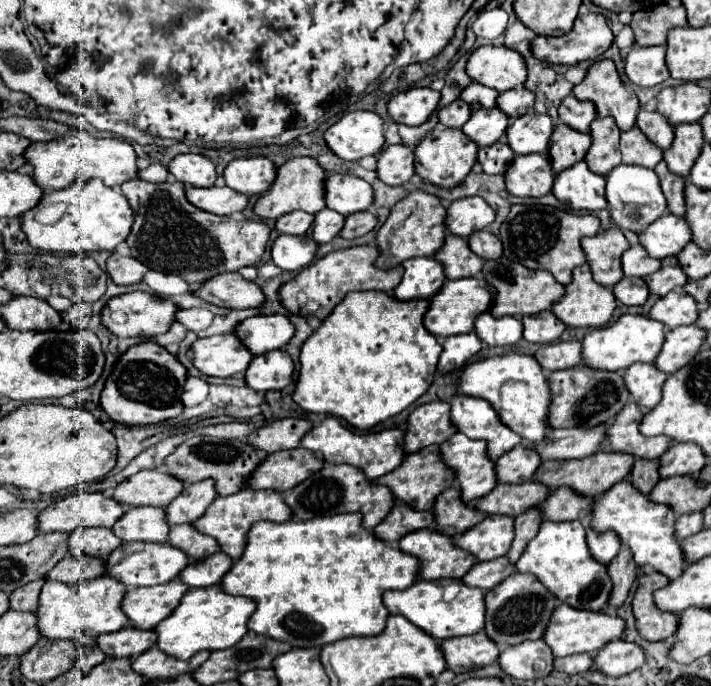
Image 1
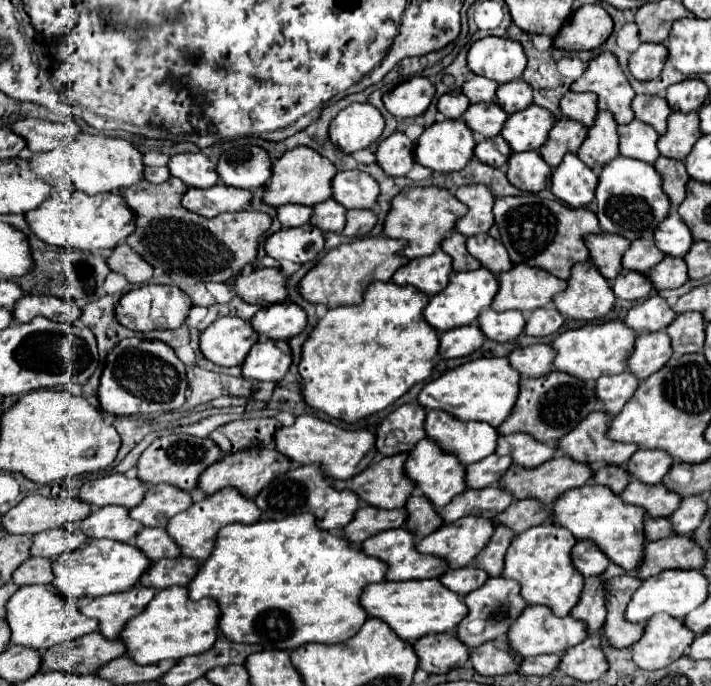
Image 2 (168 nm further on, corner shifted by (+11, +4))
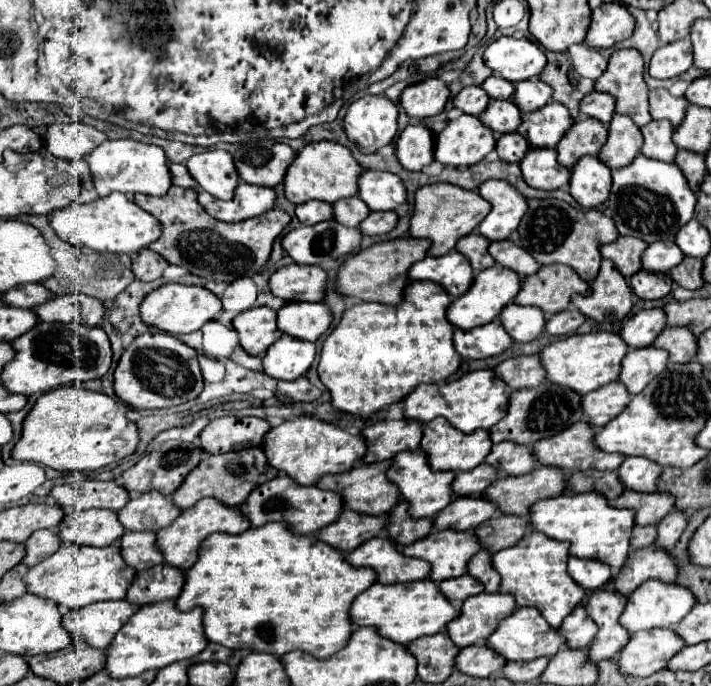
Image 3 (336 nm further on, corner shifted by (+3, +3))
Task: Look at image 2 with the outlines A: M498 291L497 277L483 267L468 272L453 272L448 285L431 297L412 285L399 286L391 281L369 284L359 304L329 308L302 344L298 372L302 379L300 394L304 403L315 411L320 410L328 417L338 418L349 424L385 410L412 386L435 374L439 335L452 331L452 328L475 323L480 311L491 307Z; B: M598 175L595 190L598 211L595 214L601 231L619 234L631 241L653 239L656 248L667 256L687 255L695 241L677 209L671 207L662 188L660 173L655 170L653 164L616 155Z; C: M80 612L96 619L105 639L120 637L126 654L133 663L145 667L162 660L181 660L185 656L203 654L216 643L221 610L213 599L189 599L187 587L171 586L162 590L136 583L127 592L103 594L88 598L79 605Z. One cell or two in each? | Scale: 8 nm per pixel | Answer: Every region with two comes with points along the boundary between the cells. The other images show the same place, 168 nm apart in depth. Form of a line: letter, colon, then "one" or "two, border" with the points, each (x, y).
A: two, border (429, 297), (423, 308), (422, 315), (439, 334)
B: two, border (672, 208), (654, 229), (652, 233), (653, 238)
C: two, border (157, 590), (147, 606), (123, 627), (119, 634), (120, 636)

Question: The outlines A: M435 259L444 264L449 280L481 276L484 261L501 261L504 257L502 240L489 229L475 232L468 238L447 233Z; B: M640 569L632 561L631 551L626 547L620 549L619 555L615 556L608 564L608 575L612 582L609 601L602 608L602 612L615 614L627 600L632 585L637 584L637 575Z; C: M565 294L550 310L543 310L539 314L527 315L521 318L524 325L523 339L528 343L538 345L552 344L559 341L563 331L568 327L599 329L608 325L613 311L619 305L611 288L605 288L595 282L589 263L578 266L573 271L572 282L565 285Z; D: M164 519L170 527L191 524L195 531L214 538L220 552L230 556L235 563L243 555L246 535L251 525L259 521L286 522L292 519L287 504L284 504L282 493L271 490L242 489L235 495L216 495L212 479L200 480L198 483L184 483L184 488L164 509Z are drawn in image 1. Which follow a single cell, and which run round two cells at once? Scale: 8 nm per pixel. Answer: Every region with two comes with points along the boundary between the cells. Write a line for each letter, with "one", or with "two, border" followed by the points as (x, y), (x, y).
A: two, border (466, 238), (468, 247), (484, 260)
B: one
C: two, border (550, 308), (559, 318), (568, 326)
D: two, border (216, 495), (199, 517), (190, 523)

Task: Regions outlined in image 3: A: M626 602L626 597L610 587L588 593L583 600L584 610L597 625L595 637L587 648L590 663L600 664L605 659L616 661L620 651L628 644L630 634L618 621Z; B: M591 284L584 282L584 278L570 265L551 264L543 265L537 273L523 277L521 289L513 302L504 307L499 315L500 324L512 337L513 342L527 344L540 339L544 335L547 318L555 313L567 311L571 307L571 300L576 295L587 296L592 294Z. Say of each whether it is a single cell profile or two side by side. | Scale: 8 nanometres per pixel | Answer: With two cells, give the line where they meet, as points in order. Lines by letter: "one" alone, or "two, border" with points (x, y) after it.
A: one
B: two, border (513, 302), (538, 307), (547, 317)

